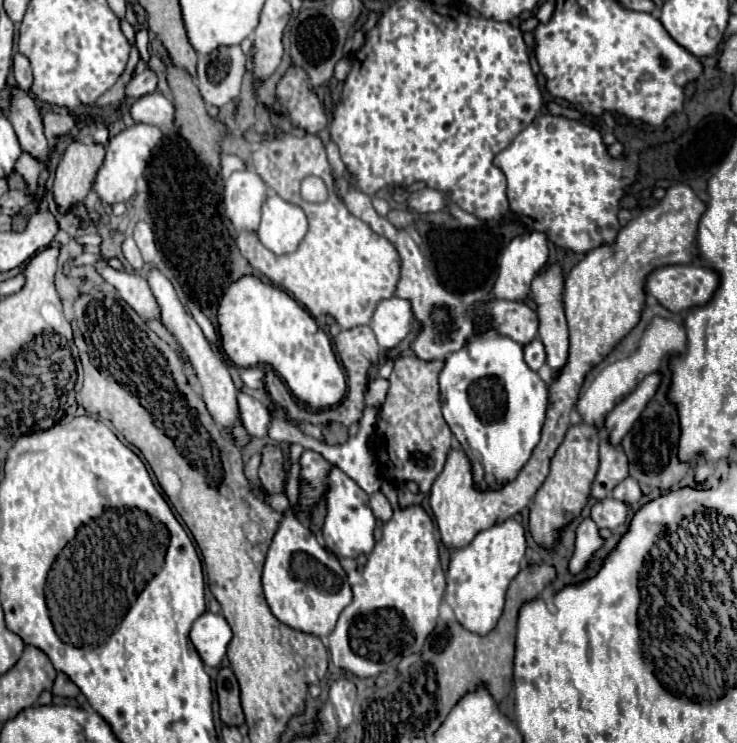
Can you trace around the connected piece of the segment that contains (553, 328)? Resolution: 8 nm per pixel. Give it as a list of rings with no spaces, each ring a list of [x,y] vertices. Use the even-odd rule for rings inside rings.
[[[551,266],[545,272],[541,272],[539,276],[535,276],[535,280],[531,282],[531,290],[533,290],[531,298],[535,300],[537,314],[539,314],[539,338],[547,352],[547,366],[551,370],[551,378],[555,380],[563,372],[567,358],[569,358],[569,330],[567,330],[567,320],[565,320],[565,312],[563,312],[563,304],[561,304],[561,290],[563,290],[561,268]]]

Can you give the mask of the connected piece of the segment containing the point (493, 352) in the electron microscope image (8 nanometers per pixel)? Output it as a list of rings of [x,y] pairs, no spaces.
[[[495,330],[481,332],[471,338],[471,348],[465,346],[459,352],[447,356],[443,370],[439,372],[439,386],[439,406],[443,418],[451,428],[459,448],[467,454],[475,490],[489,492],[515,480],[519,470],[523,470],[523,466],[529,462],[531,450],[539,444],[549,406],[549,386],[527,366],[523,358],[523,346],[497,334]]]

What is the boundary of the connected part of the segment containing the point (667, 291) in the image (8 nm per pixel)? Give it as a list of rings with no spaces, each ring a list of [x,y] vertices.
[[[677,264],[677,266],[661,266],[661,268],[653,270],[647,276],[645,292],[649,296],[655,296],[663,308],[667,308],[675,314],[681,314],[693,306],[705,304],[711,298],[711,294],[715,292],[717,284],[719,284],[719,278],[713,270],[707,270],[705,266],[695,266],[695,264]]]

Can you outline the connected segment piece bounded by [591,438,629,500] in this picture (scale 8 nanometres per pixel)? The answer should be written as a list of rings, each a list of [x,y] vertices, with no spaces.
[[[605,438],[601,440],[601,448],[599,448],[599,472],[595,476],[593,488],[591,488],[591,496],[595,500],[603,500],[607,496],[611,496],[613,488],[623,482],[629,476],[627,470],[627,456],[623,454],[623,450],[613,448]]]

